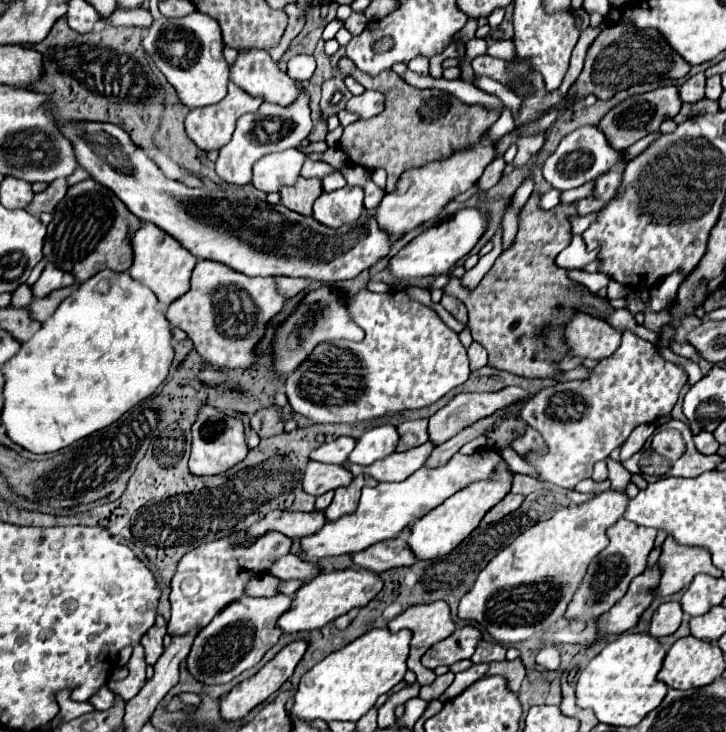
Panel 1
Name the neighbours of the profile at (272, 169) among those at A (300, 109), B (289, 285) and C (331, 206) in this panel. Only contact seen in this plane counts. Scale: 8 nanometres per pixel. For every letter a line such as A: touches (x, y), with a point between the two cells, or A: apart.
A: touches (267, 154)
B: apart
C: apart

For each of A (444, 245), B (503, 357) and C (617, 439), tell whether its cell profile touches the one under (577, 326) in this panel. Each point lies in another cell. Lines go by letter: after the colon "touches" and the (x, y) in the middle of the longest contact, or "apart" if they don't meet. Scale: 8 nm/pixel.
A: apart
B: touches (562, 334)
C: touches (615, 350)

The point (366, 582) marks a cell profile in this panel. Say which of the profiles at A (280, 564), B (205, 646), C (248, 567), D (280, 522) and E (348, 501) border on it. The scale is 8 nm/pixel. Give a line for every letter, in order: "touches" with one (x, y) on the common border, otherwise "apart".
A: touches (311, 577)
B: touches (282, 615)
C: apart
D: apart
E: apart

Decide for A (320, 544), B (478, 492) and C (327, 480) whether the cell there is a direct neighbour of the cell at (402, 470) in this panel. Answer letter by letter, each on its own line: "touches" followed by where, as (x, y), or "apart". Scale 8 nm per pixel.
A: touches (404, 479)
B: apart
C: touches (348, 470)

